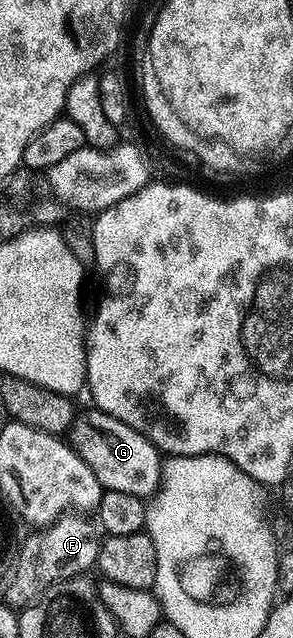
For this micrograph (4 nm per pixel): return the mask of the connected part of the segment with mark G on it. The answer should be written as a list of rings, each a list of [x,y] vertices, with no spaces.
[[[90,410],[90,412],[81,412],[73,417],[72,427],[67,432],[67,440],[73,451],[91,466],[95,478],[101,483],[104,491],[123,490],[123,494],[135,494],[142,498],[152,497],[157,491],[161,480],[161,466],[163,463],[162,453],[157,451],[157,447],[151,443],[139,430],[131,430],[119,418],[111,418],[111,414]]]

